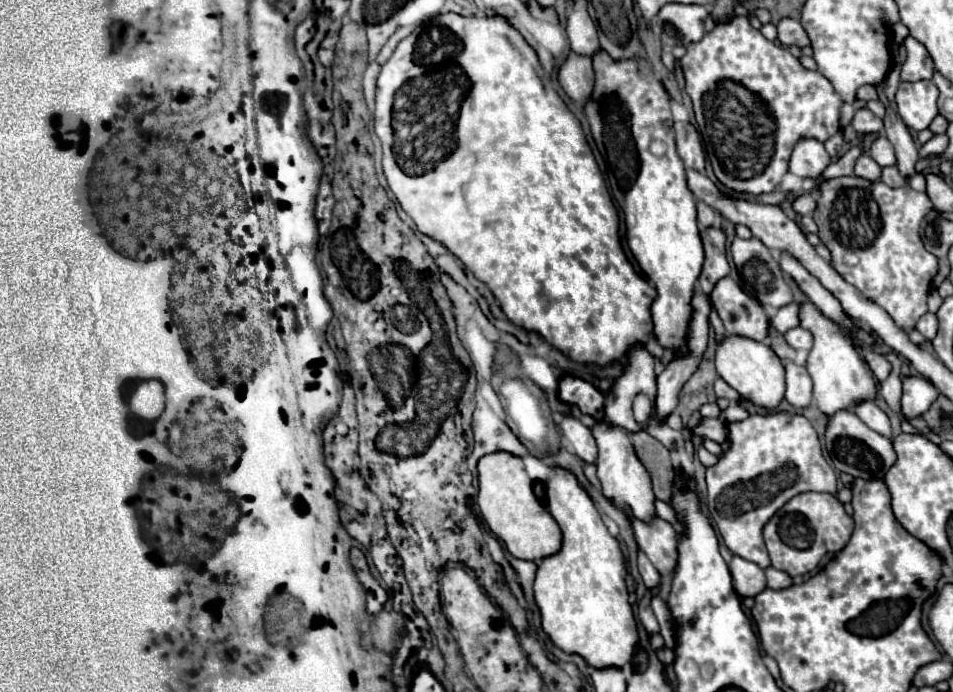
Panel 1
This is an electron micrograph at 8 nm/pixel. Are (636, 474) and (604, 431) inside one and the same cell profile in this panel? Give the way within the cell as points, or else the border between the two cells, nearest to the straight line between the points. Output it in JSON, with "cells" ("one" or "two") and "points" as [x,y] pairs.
{"cells":"one","points":[[626,480]]}

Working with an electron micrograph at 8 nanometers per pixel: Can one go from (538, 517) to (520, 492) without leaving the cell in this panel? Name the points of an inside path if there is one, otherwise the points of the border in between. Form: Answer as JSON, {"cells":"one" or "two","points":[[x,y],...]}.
{"cells":"one","points":[[530,509]]}

